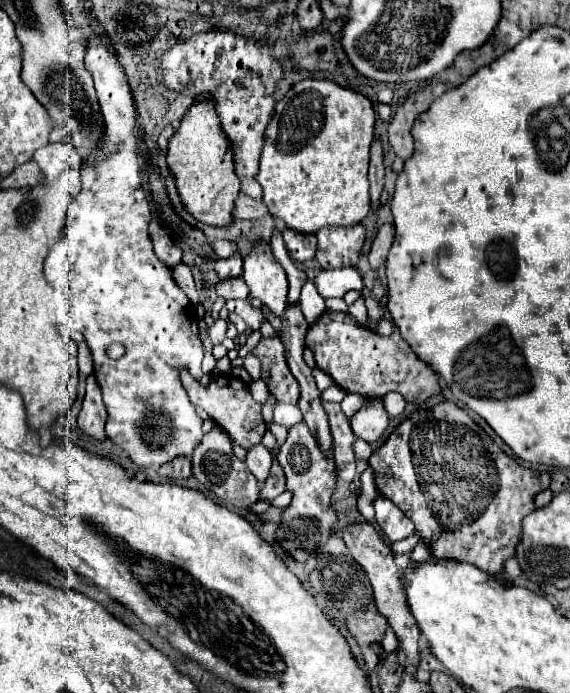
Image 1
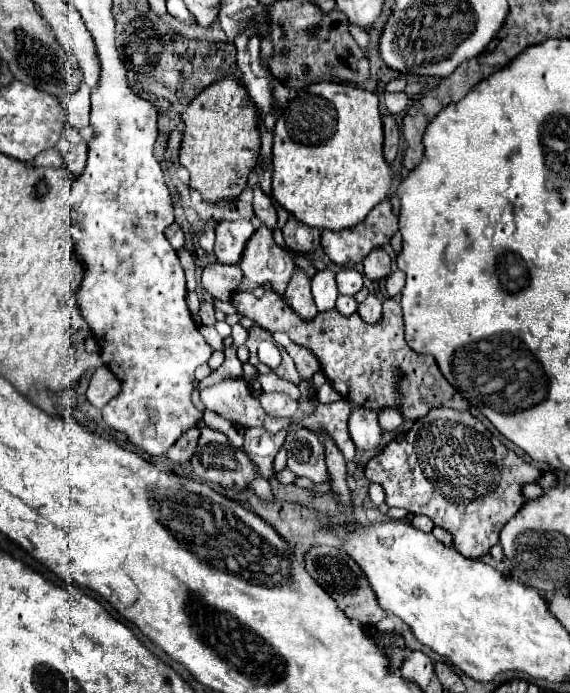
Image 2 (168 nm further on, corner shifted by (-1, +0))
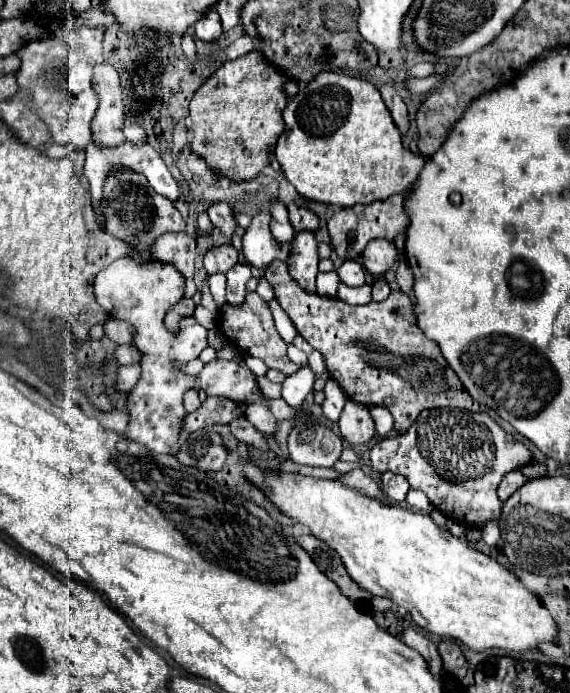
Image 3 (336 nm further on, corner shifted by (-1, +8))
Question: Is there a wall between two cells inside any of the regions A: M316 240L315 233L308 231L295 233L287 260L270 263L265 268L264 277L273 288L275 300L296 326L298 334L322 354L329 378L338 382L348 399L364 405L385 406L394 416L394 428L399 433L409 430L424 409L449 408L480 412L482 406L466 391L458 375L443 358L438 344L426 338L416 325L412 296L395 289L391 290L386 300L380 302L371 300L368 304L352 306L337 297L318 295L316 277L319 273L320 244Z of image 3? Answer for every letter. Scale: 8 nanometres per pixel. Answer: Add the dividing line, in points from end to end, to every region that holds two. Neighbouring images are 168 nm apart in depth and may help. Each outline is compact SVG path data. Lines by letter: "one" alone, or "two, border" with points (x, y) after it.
A: two, border (285, 262), (289, 275), (305, 291), (316, 293)

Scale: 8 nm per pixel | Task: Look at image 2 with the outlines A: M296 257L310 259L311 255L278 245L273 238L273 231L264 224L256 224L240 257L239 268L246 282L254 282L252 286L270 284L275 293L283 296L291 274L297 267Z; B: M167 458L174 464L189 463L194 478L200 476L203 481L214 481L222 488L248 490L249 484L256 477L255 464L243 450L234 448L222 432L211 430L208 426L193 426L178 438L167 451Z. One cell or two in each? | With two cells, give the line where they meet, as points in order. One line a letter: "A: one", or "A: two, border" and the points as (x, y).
A: one
B: two, border (201, 427), (195, 450), (188, 460), (189, 462)

